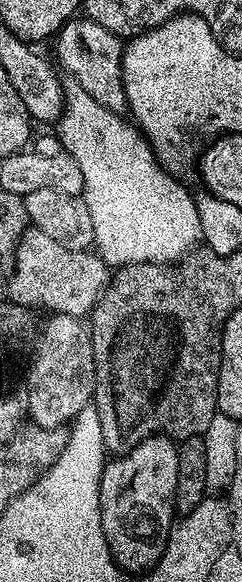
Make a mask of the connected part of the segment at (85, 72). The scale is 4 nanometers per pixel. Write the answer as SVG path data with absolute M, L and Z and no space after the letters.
M86 17L72 18L57 33L54 58L59 58L58 66L68 71L75 78L74 86L89 93L93 101L108 107L110 111L123 113L128 110L129 100L123 88L123 48L124 40L109 29L97 25Z

